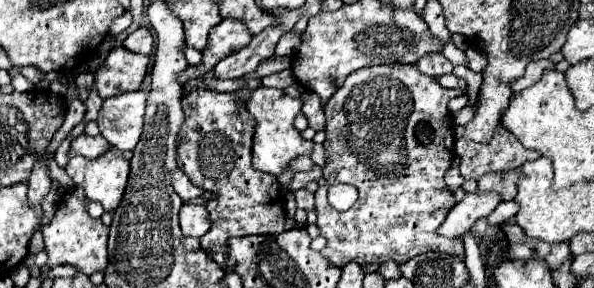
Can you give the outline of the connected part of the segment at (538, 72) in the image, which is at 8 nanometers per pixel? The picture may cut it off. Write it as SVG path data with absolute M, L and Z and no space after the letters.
M546 59L546 61L530 63L530 65L526 67L526 73L520 77L520 81L518 81L518 83L512 83L512 91L522 91L522 89L534 85L534 83L542 77L542 73L544 73L546 69L550 69L550 61L548 61L548 59Z

